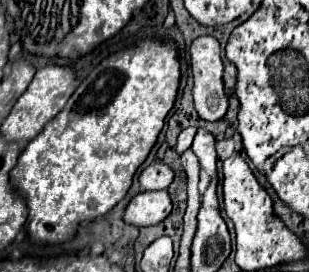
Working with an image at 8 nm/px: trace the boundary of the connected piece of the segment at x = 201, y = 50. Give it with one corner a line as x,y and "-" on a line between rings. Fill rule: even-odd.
200,36
190,46
190,64
194,74
194,106
202,120
220,120
228,110
224,92
224,64
220,44
214,36

